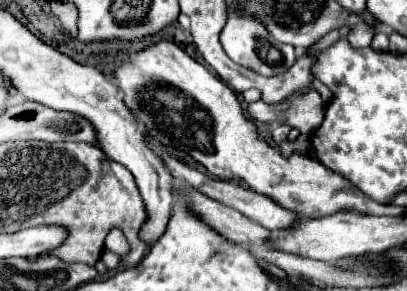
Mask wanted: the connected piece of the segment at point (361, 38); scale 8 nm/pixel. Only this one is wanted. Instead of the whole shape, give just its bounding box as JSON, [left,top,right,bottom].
[348,22,374,48]

